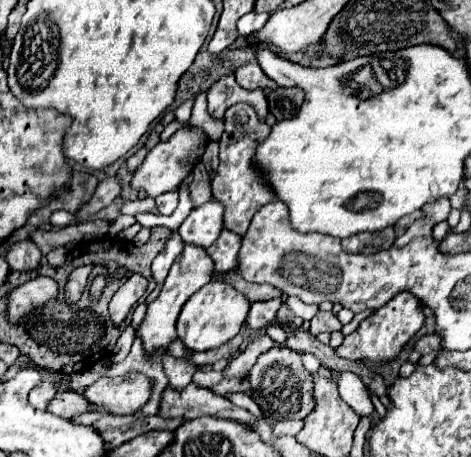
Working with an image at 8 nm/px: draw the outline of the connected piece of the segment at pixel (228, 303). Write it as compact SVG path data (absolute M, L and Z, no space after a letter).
M220 280L208 282L184 304L178 316L178 324L176 324L178 338L192 352L204 352L204 350L218 348L240 332L248 310L250 310L250 302L244 294L234 292L234 288L228 288L228 284Z

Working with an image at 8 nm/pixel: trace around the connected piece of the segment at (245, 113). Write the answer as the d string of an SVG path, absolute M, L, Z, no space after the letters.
M234 104L224 114L226 130L220 138L220 166L218 174L212 180L212 194L214 198L224 206L224 228L244 236L252 216L268 202L274 200L272 190L264 184L260 172L252 164L252 156L256 152L256 146L268 136L270 126L266 126L248 104Z

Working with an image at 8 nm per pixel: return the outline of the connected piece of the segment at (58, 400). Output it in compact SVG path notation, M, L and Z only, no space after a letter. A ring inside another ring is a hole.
M62 392L52 398L52 402L48 404L48 412L62 418L72 418L84 412L84 400L80 400L80 394L76 392Z

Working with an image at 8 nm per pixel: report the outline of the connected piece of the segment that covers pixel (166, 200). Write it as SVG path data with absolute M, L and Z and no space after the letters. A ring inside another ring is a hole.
M174 190L174 192L162 194L162 196L154 198L154 200L156 200L156 208L158 208L160 214L172 214L176 210L176 206L178 206L178 192Z

